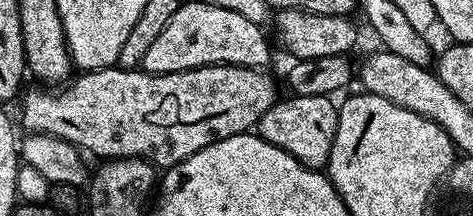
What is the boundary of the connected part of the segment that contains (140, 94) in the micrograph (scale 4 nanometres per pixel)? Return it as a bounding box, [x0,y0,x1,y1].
[18,63,278,169]

